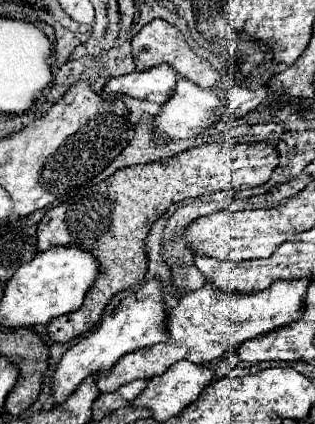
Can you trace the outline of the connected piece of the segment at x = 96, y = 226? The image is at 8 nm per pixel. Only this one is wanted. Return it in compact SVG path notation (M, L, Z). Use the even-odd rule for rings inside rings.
M207 143L187 149L163 161L133 165L115 171L109 179L97 183L91 193L79 201L65 201L51 207L37 227L37 249L47 251L57 245L83 247L99 259L99 277L85 295L83 305L75 313L61 315L47 323L53 341L71 341L91 331L109 299L133 285L143 283L147 273L145 239L153 223L173 205L185 199L209 195L215 191L243 191L263 185L279 165L279 151L271 143L231 145ZM107 197L109 197L109 229L107 229Z

